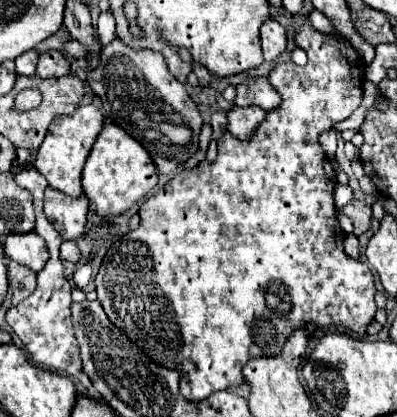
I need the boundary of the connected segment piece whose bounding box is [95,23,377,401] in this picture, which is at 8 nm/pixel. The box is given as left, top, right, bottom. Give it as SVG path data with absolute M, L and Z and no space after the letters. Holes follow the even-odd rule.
M303 23L295 29L295 43L297 43L297 47L301 47L307 53L309 63L305 67L275 65L271 75L269 75L269 83L275 87L275 91L283 99L281 105L275 107L275 111L271 109L265 115L261 125L253 131L253 135L247 141L241 141L241 139L233 137L229 131L225 131L217 139L219 147L217 147L217 159L213 163L201 161L193 169L183 169L165 187L161 187L153 197L147 197L145 203L139 207L139 217L141 217L139 227L135 231L129 231L125 237L121 237L117 247L111 247L107 251L107 255L103 257L101 271L95 277L99 301L101 301L107 317L111 319L111 323L115 327L119 327L131 341L135 341L135 345L139 345L139 349L143 349L143 353L147 353L147 357L151 361L155 361L167 369L179 369L181 371L181 395L187 401L203 401L215 391L241 385L243 383L243 373L241 373L243 365L253 357L261 357L263 353L275 353L277 355L283 349L287 337L299 325L305 325L309 321L315 321L317 327L345 325L351 331L365 335L365 329L377 311L377 305L373 299L377 289L375 289L375 279L373 279L371 269L365 263L351 259L343 251L345 233L335 219L335 205L333 205L333 191L335 191L337 179L335 179L335 173L333 173L329 159L325 157L321 143L317 141L323 131L333 129L339 121L345 121L359 107L361 97L363 97L365 61L351 45L341 43L335 35L327 35L327 33L317 31L311 23ZM267 289L277 291L279 315L275 315L275 311L271 311L267 305L267 297L265 297Z

